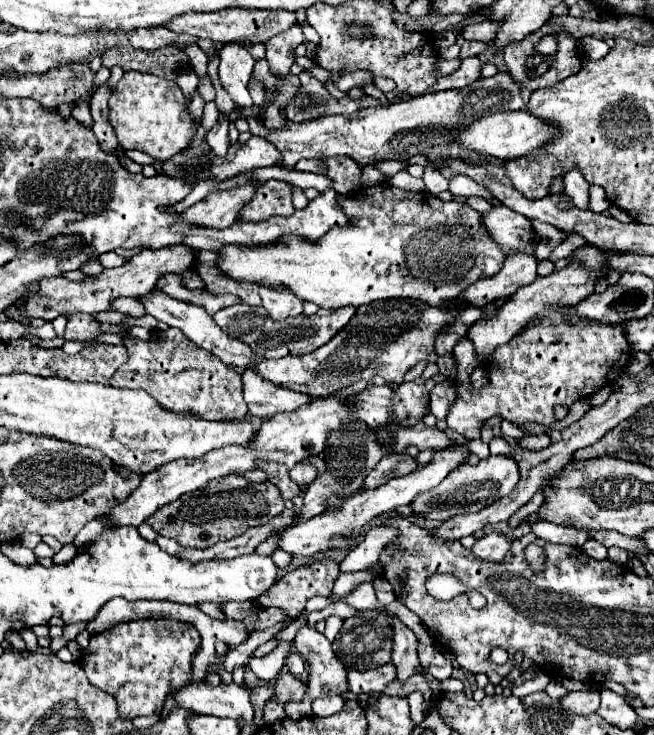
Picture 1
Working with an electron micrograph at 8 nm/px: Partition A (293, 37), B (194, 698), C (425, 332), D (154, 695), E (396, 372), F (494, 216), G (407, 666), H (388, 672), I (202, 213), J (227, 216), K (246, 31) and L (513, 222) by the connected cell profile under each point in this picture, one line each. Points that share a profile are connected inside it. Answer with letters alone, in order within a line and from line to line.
A
B
C E
D
F L
G
H
I J
K

